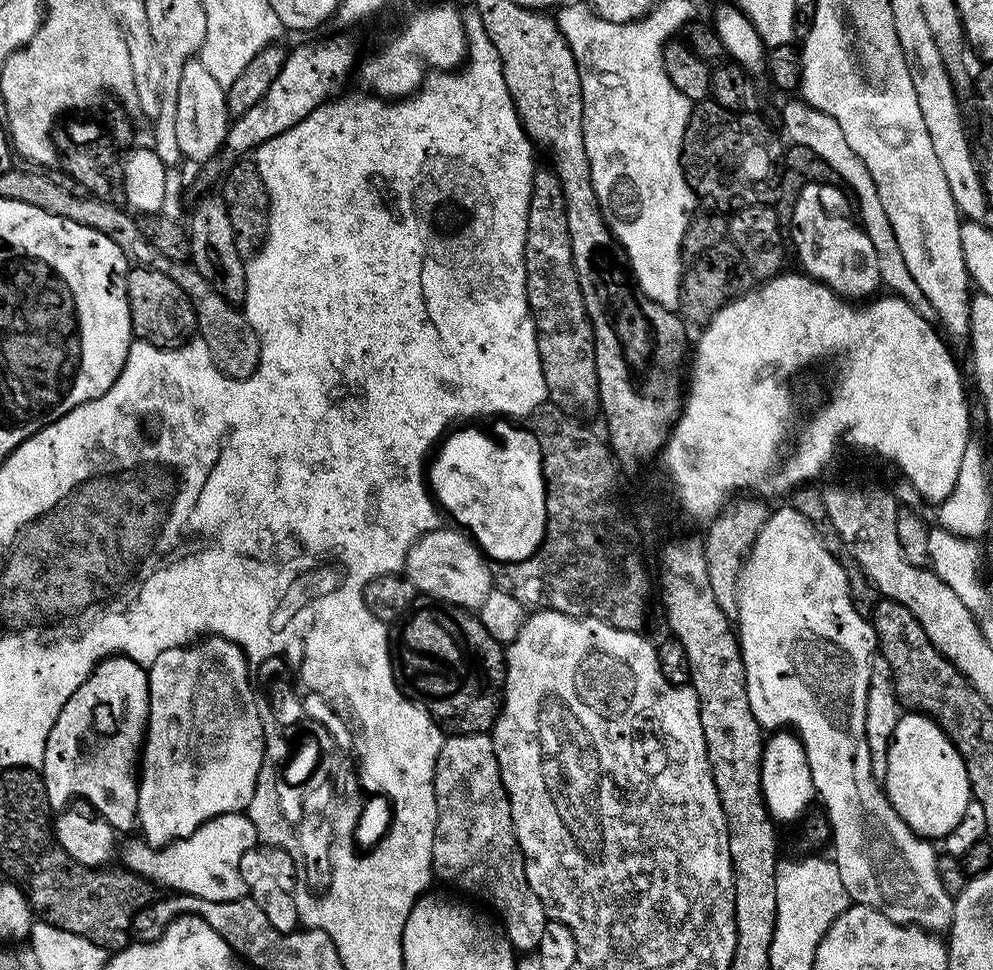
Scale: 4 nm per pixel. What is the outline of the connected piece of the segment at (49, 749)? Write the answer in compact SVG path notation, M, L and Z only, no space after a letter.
M119 654L101 660L90 675L70 694L66 706L58 714L46 742L46 754L42 775L48 806L52 810L64 810L75 796L81 796L93 804L91 807L117 833L137 827L138 821L138 757L148 727L148 674L141 665L128 656Z

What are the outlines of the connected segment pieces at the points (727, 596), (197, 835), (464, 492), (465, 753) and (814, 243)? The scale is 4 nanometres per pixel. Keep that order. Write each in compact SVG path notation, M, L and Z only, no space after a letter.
M760 498L733 499L731 503L720 509L718 515L707 521L708 533L702 536L706 574L710 574L710 590L714 590L714 602L722 606L722 610L729 618L735 617L738 610L738 582L744 557L748 555L752 543L770 515L770 508L764 504L767 503Z
M231 812L207 820L201 828L194 830L194 834L173 840L159 850L143 838L128 840L122 844L122 864L129 872L136 872L157 885L165 884L173 893L197 896L210 902L230 902L245 895L246 876L240 873L240 863L257 844L254 824L248 815Z
M503 425L500 430L502 434L496 434L493 438L483 432L485 432L483 429L470 426L462 429L459 436L452 438L450 444L441 443L439 445L438 451L435 453L435 456L437 455L436 461L433 464L431 461L430 464L430 488L434 493L435 499L438 501L439 507L441 509L446 508L447 512L459 523L457 525L462 527L471 536L476 546L488 558L505 560L507 557L524 557L526 551L531 551L535 548L535 543L530 542L530 538L535 538L536 535L541 533L541 529L543 528L543 495L540 480L542 478L542 458L541 454L537 452L536 434L531 429L517 425Z
M483 732L465 736L445 735L444 745L438 748L434 766L434 798L438 806L438 822L434 830L432 851L433 877L437 881L445 880L446 883L477 896L482 903L489 904L500 915L499 927L512 943L513 949L520 954L535 953L538 942L542 942L542 930L546 930L546 922L550 917L544 911L538 894L530 890L530 882L526 878L524 855L514 830L514 818L491 735Z
M824 183L806 185L794 202L790 221L791 247L792 244L796 247L799 267L812 279L825 284L837 296L853 302L871 297L881 287L874 246L860 227L860 221L854 215L853 201L843 187Z

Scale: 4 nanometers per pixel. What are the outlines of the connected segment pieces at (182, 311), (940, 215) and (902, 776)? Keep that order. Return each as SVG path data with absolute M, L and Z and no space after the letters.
M132 266L128 269L128 305L132 319L132 335L159 348L187 345L188 335L197 331L196 314L178 282L157 269Z
M860 20L852 32L856 32L856 36L872 32L872 40L868 40L868 36L864 36L864 40L810 40L803 37L799 99L822 110L822 114L830 114L834 122L842 126L850 150L866 162L866 170L870 170L870 178L874 178L874 186L878 186L878 198L882 198L882 210L886 210L886 218L890 218L890 226L894 226L894 238L898 238L902 258L906 258L906 267L914 282L918 282L922 294L926 294L935 319L944 323L943 331L949 337L967 337L972 326L972 306L968 292L970 277L962 254L962 217L950 194L950 186L946 186L946 174L942 174L938 154L934 154L914 85L910 83L910 70L902 46L898 46L898 40L892 40L892 28L888 28L888 24L880 28L880 24L864 24L864 20Z
M911 710L905 711L898 726L894 726L882 787L902 822L925 838L942 838L950 834L972 799L964 759L948 735L929 716Z

